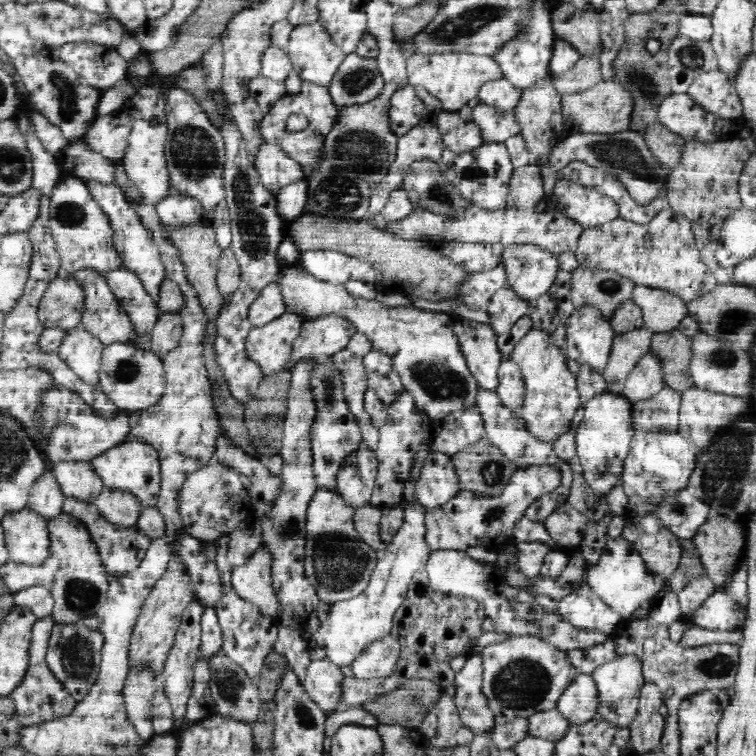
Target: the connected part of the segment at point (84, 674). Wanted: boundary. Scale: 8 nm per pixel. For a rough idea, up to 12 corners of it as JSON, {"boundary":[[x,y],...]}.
{"boundary":[[83,625],[50,632],[45,661],[76,704],[101,668],[104,638]]}

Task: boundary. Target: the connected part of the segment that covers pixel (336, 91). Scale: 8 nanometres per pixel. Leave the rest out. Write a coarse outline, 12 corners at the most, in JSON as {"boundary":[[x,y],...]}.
{"boundary":[[345,55],[326,87],[334,106],[384,86],[377,58]]}

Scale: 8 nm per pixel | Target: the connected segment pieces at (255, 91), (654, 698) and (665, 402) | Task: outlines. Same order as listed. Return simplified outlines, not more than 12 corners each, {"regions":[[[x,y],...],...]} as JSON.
{"regions":[[[261,75],[244,81],[246,99],[262,114],[287,96],[284,82]],[[641,688],[630,724],[632,746],[640,755],[661,748],[666,719],[660,690]],[[679,391],[631,408],[636,429],[678,432]]]}

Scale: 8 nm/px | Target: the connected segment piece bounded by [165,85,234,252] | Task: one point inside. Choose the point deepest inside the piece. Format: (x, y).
(194, 149)

